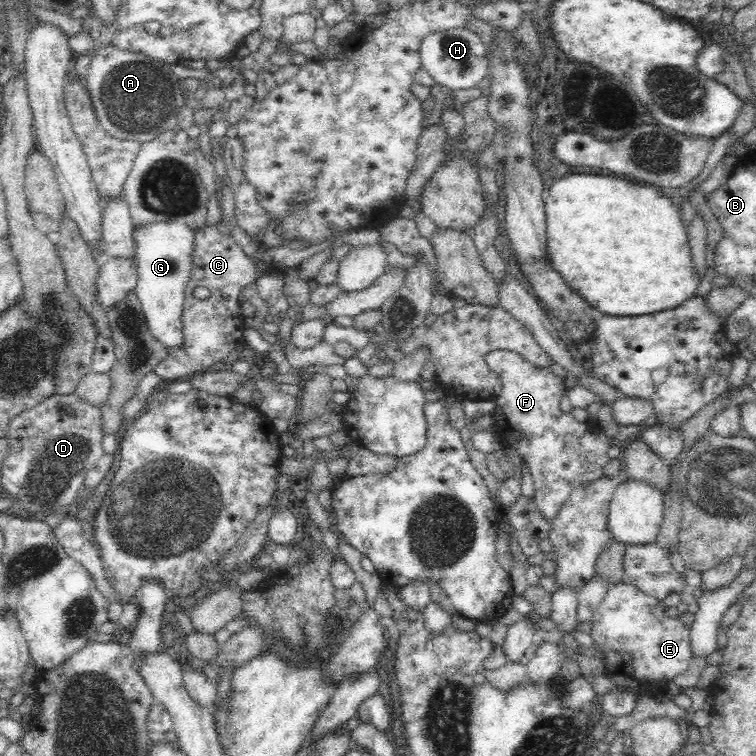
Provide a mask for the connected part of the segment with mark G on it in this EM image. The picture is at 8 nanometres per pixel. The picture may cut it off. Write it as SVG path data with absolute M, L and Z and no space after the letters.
M180 220L155 222L133 231L137 247L137 282L135 293L145 314L150 332L166 348L182 344L181 314L185 303L185 288L191 279L195 229Z

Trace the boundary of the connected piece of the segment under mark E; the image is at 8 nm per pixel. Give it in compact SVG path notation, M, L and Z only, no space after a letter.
M620 582L607 592L590 622L593 648L604 655L605 674L611 676L615 686L628 688L636 696L660 692L694 658L691 627L679 616L664 615L664 607L659 599L644 594L632 583Z

